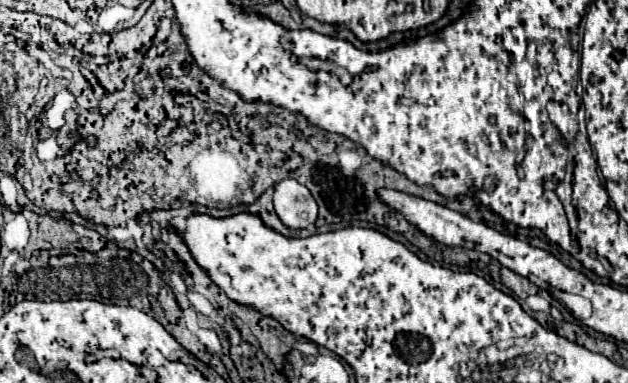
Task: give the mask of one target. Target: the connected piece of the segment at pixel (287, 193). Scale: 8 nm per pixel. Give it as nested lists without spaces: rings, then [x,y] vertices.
[[[284,179],[274,191],[274,209],[280,221],[290,229],[306,229],[318,217],[318,205],[312,193],[296,179]]]

